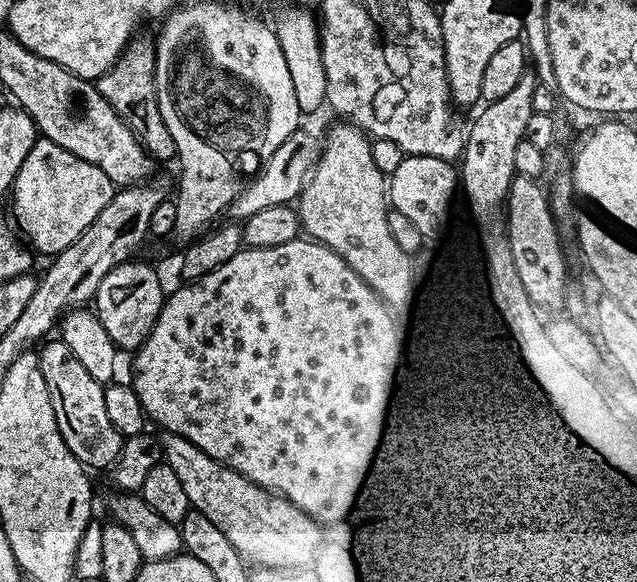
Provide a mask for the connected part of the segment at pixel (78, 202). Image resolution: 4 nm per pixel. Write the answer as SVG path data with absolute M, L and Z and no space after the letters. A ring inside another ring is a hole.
M40 138L30 154L26 154L26 162L22 162L12 183L10 216L19 235L37 253L55 254L66 250L66 246L70 246L70 242L74 242L78 234L82 234L82 230L86 230L86 226L102 214L113 191L112 180L106 178L98 166L70 154L70 150L62 150L62 146L54 142Z

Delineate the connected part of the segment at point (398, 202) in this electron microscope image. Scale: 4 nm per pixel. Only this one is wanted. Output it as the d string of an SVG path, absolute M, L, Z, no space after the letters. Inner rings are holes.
M405 155L402 166L398 166L398 170L390 173L386 180L386 195L391 207L398 214L410 218L410 222L418 226L418 230L425 238L432 238L444 223L445 225L449 223L457 192L457 169L449 161L433 156ZM448 211L450 211L449 216Z

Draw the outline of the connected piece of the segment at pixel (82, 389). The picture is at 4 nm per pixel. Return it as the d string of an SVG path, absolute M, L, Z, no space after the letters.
M60 338L51 340L49 339L38 353L42 375L46 378L50 400L54 406L54 418L58 418L58 430L66 446L70 446L74 458L78 458L81 464L89 469L111 469L124 445L125 437L120 436L118 430L114 430L110 417L106 414L104 385L90 376L82 363L74 358L74 351Z

